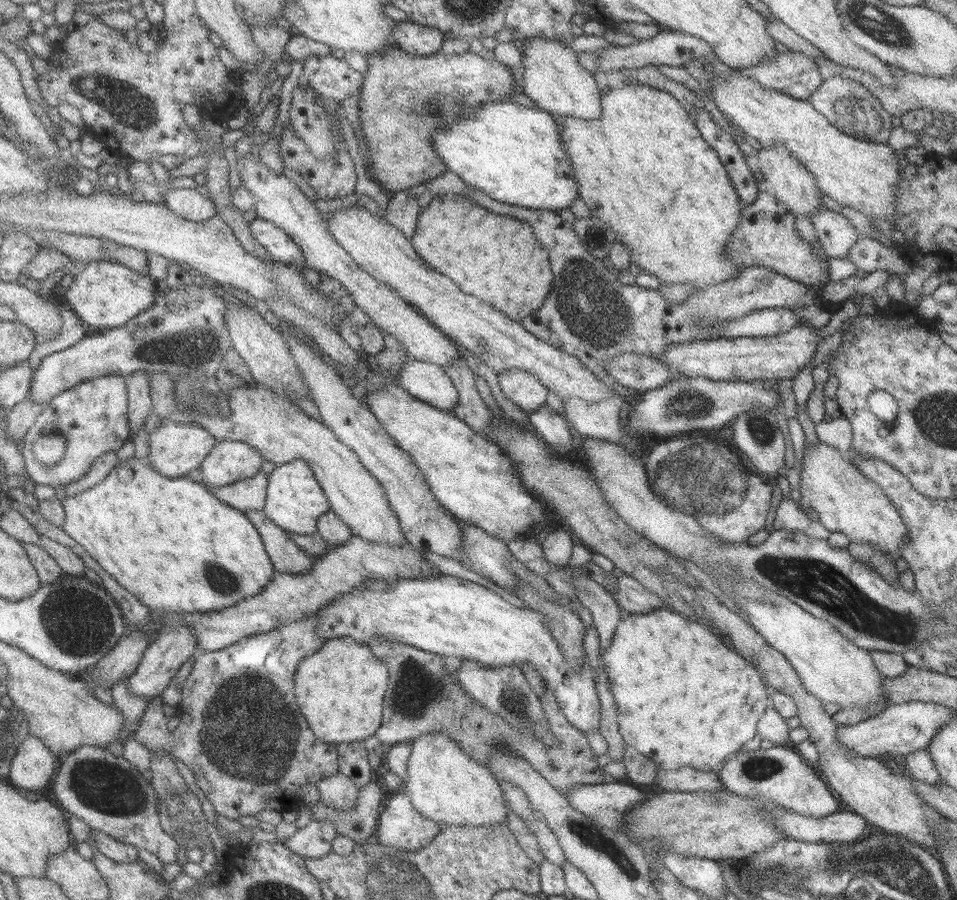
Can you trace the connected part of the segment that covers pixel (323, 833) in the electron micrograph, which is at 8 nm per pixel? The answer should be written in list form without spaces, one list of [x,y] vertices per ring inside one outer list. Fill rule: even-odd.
[[[313,820],[294,834],[292,852],[308,860],[320,860],[333,852],[333,840],[339,835],[336,827],[325,820]]]

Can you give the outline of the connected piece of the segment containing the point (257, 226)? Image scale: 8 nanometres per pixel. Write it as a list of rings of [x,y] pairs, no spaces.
[[[259,216],[251,224],[254,236],[280,263],[297,262],[305,266],[304,255],[291,234],[281,226]]]

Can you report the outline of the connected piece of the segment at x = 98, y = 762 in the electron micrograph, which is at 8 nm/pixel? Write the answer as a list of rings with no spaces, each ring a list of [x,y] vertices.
[[[85,746],[80,750],[73,751],[72,754],[65,756],[59,769],[55,794],[69,815],[79,816],[86,821],[93,829],[101,830],[126,844],[133,844],[138,848],[145,848],[157,855],[160,860],[167,863],[178,862],[178,850],[181,844],[179,840],[165,830],[162,824],[160,806],[161,798],[158,789],[152,778],[144,776],[144,771],[130,762],[124,755],[116,756],[107,748],[101,746]]]

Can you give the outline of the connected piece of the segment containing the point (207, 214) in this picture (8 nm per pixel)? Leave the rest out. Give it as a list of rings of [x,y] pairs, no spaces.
[[[172,188],[166,196],[174,212],[194,222],[208,222],[220,213],[216,202],[196,188]]]

